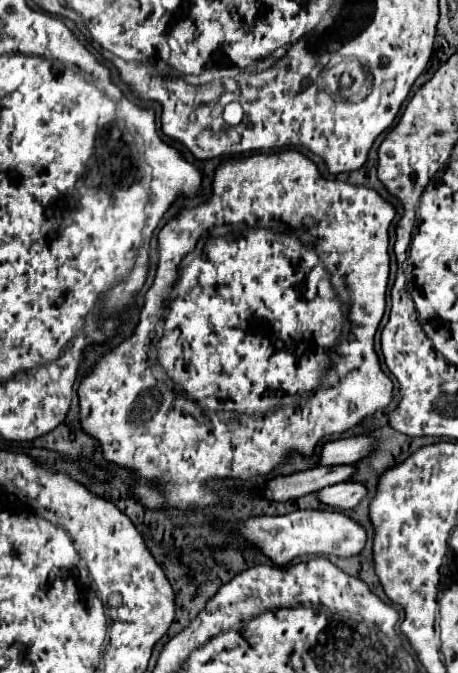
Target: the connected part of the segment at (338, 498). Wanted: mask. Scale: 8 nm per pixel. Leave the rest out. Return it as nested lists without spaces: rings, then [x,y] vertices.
[[[343,481],[343,483],[335,483],[335,485],[319,489],[317,491],[317,499],[319,499],[319,503],[323,507],[349,511],[365,497],[365,493],[367,493],[367,489],[361,483]]]

